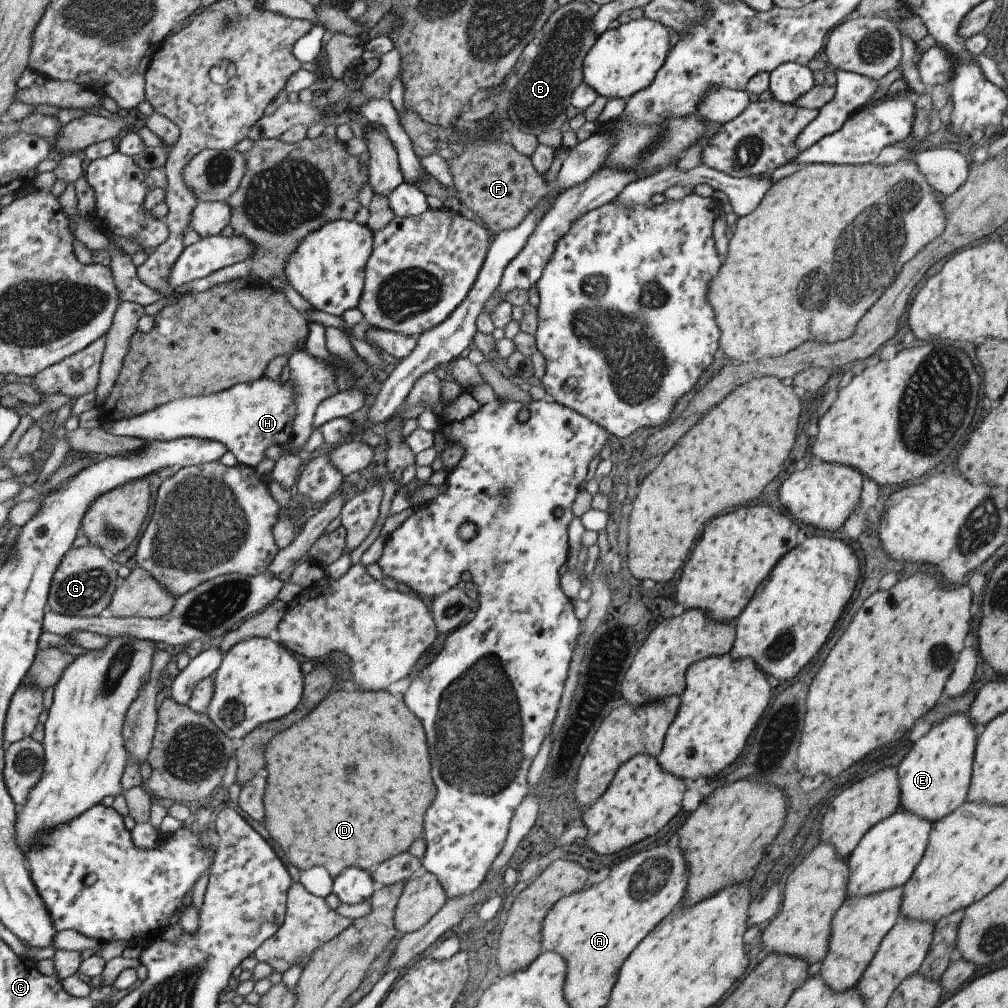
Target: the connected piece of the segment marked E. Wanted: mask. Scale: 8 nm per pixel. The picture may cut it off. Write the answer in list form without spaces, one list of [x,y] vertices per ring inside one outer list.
[[[961,710],[933,726],[913,743],[896,767],[899,787],[897,810],[935,823],[963,804],[970,785],[972,756],[978,732],[979,729],[970,721],[966,711]]]

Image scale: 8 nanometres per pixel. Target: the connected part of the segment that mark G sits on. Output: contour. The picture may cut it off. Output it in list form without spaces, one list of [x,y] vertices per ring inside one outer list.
[[[95,545],[69,549],[53,573],[48,588],[46,608],[70,617],[94,617],[104,614],[120,582],[115,568],[111,559],[105,557],[101,548]]]

